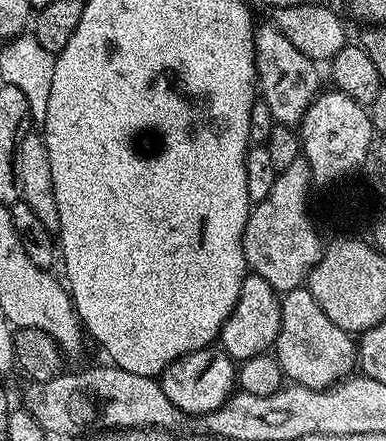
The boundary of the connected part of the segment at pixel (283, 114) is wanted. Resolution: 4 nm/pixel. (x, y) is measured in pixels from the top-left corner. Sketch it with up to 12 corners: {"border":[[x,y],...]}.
{"border":[[271,24],[254,32],[260,100],[297,127],[320,93],[316,62]]}

